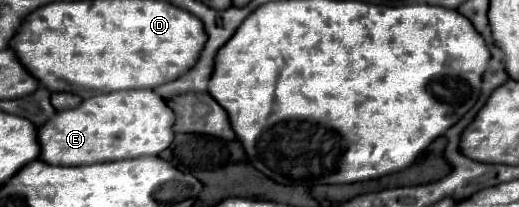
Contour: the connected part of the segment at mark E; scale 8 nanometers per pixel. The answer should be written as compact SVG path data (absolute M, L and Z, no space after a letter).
M131 90L131 92L109 92L97 94L93 98L83 100L77 108L55 112L45 124L37 128L37 140L41 146L39 160L53 164L53 166L83 166L83 164L97 164L109 160L123 160L123 158L139 158L139 156L157 156L173 142L171 132L171 108L163 102L163 98L155 96L153 90Z

